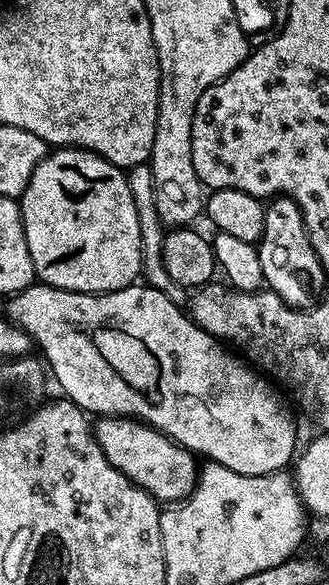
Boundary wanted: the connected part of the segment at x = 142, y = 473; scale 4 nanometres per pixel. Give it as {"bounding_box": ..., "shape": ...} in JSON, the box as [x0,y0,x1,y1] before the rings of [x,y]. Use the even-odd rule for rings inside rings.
{"bounding_box":[93,417,201,503],"shape":[[[99,417],[94,422],[93,432],[101,451],[105,451],[105,459],[109,459],[117,471],[124,473],[133,484],[141,486],[156,502],[178,503],[195,490],[201,472],[200,466],[195,466],[196,454],[152,425],[130,417]]]}

